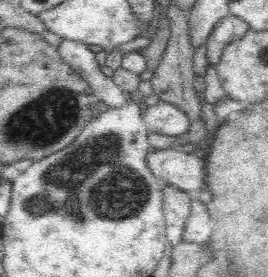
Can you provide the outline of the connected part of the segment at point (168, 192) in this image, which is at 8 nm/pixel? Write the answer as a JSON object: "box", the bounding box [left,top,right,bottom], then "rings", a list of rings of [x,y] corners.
{"box":[162,186,192,248],"rings":[[[164,186],[162,190],[162,208],[164,208],[164,218],[166,218],[166,234],[168,242],[172,248],[176,248],[180,242],[186,242],[182,238],[186,222],[192,214],[192,198],[172,186]]]}

